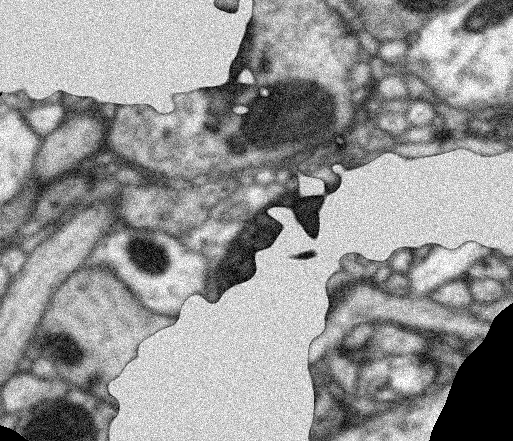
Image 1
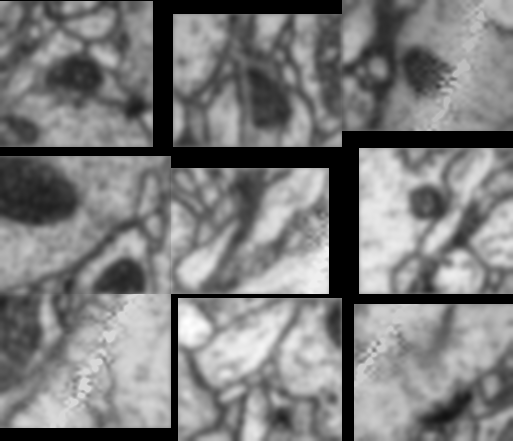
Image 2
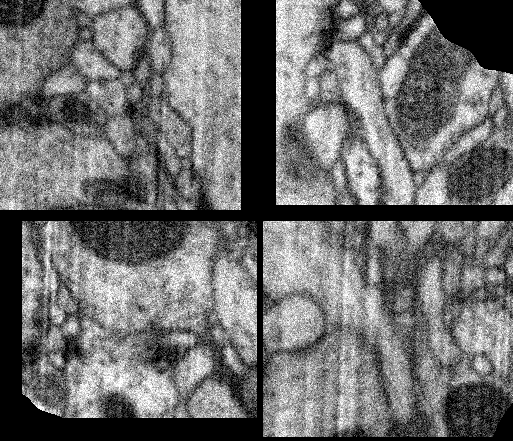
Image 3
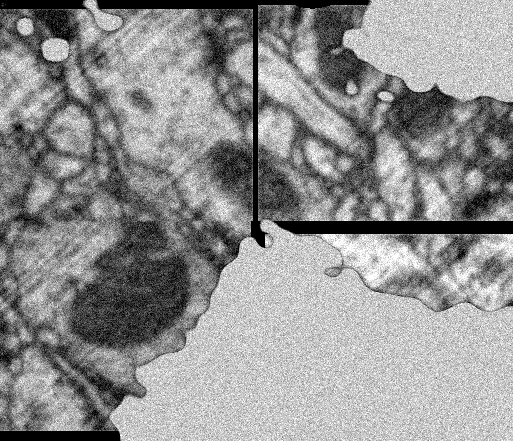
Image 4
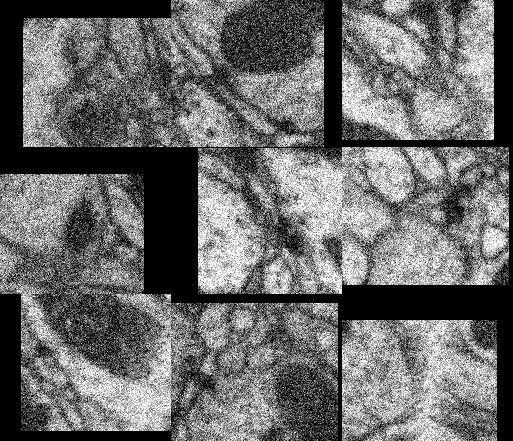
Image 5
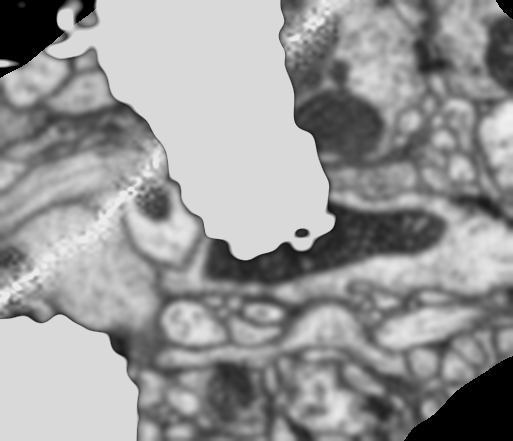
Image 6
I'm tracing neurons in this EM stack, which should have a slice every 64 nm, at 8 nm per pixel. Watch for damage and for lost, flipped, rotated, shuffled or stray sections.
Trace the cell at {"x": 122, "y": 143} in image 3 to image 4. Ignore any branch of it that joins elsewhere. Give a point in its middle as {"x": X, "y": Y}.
{"x": 104, "y": 207}

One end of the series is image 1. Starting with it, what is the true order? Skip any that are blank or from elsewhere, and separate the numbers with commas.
1, 6, 5, 4, 3, 2

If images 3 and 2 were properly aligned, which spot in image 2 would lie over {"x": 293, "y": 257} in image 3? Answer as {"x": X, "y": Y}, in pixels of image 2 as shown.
{"x": 385, "y": 409}

